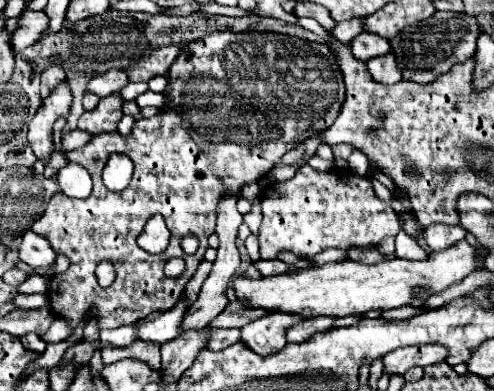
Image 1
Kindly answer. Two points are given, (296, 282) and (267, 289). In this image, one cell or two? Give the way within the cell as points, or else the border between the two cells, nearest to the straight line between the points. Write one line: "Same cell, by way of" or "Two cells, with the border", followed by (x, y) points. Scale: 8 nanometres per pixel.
Same cell, by way of (280, 284)

